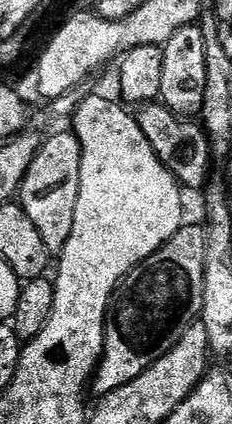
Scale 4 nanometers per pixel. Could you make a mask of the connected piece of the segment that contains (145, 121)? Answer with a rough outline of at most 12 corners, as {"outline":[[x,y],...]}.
{"outline":[[161,102],[136,119],[187,190],[203,191],[214,159],[199,123]]}

